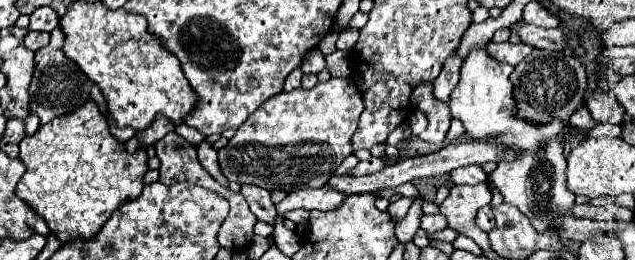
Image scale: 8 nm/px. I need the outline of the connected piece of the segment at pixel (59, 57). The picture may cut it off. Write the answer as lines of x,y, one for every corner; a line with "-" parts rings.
56,27
50,33
50,43
36,51
36,67
34,67
32,83
30,83
30,89
28,89
28,93
30,93
30,111
40,117
40,125
46,125
56,117
72,113
78,107
82,107
84,103
94,101
100,107
100,111
108,117
108,107
106,107
106,101
104,101
100,89
96,87
94,81
90,81
82,73
82,69
74,61
70,61
62,53
62,43
64,43
64,35
62,35
60,27

